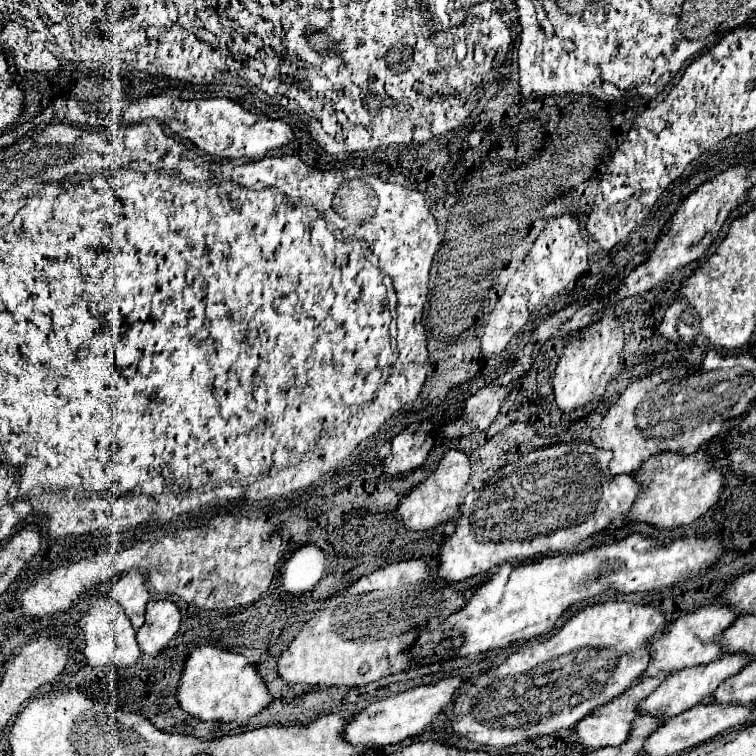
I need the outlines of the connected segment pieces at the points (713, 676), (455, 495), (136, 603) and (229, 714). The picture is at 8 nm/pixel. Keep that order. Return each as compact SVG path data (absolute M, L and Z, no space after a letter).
M738 652L738 654L724 654L720 660L716 662L710 662L710 664L700 664L700 666L692 666L692 668L682 668L678 672L672 672L646 700L642 700L638 704L638 710L642 712L648 712L648 714L654 714L654 716L664 716L664 718L670 718L670 716L676 716L704 700L710 700L716 692L716 688L726 682L728 678L736 676L746 664L750 662L750 658L744 654L744 652Z
M448 450L444 454L444 458L440 460L438 468L420 486L416 486L408 496L402 498L402 502L398 506L398 514L402 516L406 530L416 530L416 532L428 530L428 528L434 528L434 526L440 526L440 524L446 524L448 520L452 520L460 510L462 494L468 484L470 472L472 472L472 468L470 468L468 456L460 450Z
M140 572L124 574L114 586L112 586L114 600L124 608L128 620L138 630L144 624L144 610L146 602L150 600L148 590L144 588L144 576Z
M198 646L186 660L178 686L178 702L188 714L200 720L244 724L272 702L272 694L256 668L240 654L214 646Z

